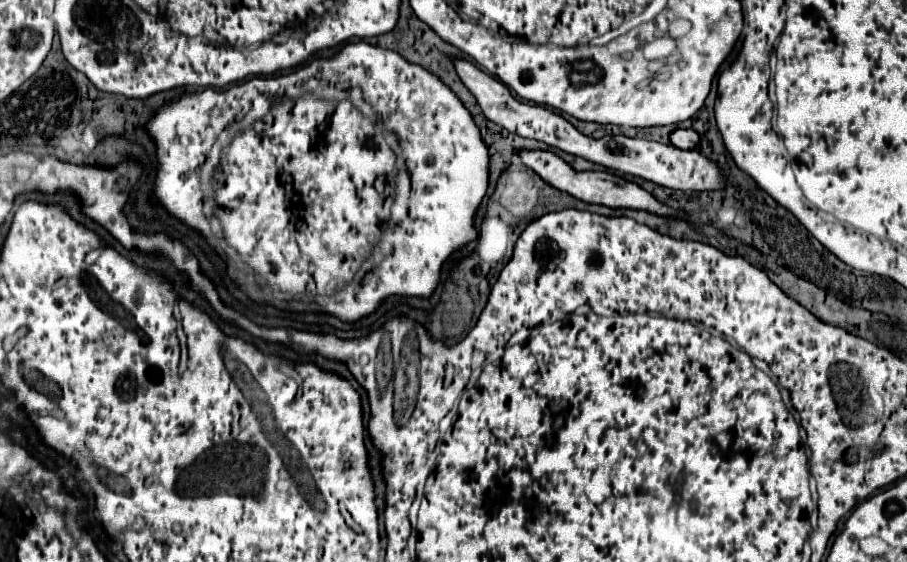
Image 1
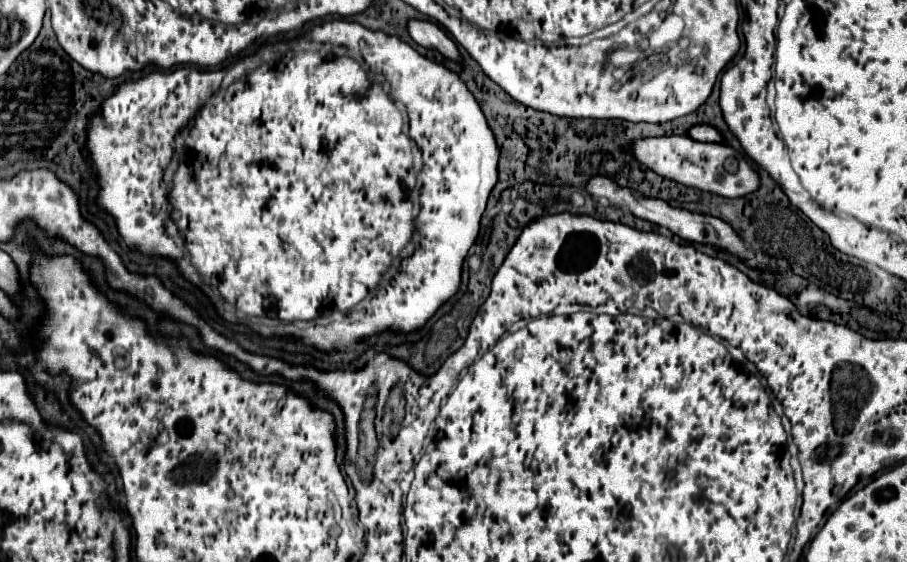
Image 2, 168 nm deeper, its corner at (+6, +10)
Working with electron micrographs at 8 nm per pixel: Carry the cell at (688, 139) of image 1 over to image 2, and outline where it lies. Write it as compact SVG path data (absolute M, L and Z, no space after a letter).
M696 125L690 129L690 137L694 141L704 141L704 143L722 143L722 135L716 127L712 125Z

